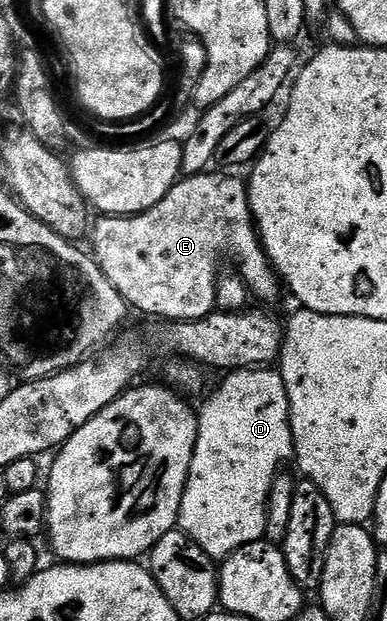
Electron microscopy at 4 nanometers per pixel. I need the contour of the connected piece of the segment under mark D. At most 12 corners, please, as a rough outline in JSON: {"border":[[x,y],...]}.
{"border":[[272,367],[203,398],[179,532],[226,558],[265,536],[294,457]]}

